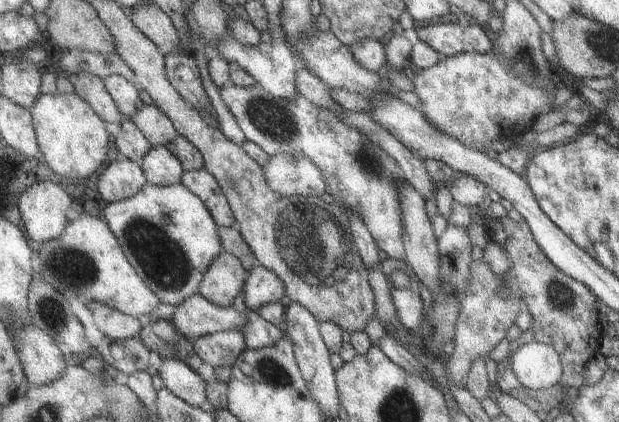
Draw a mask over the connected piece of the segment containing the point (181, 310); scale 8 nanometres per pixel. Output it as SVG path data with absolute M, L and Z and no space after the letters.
M197 293L176 305L169 321L181 335L195 340L228 329L241 330L249 312L249 309L241 313L231 306L215 305Z

